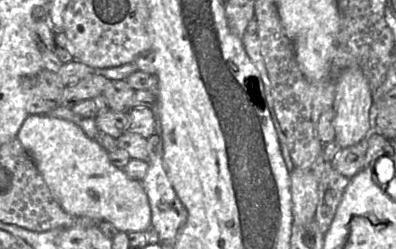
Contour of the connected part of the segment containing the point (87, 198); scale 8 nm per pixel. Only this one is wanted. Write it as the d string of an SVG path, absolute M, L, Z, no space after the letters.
M45 114L29 115L17 138L65 212L110 222L125 233L143 232L151 225L151 208L141 182L133 180L123 168L114 165L108 152L75 123Z

